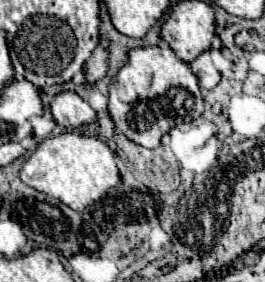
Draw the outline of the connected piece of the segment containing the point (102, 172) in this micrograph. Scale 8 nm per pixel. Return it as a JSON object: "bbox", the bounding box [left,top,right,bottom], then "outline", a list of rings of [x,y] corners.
{"bbox":[21,133,119,211],"outline":[[[63,133],[57,137],[43,139],[37,151],[23,163],[21,181],[29,187],[47,193],[69,205],[75,211],[83,211],[93,201],[103,199],[115,185],[119,185],[119,169],[115,153],[97,137]]]}

